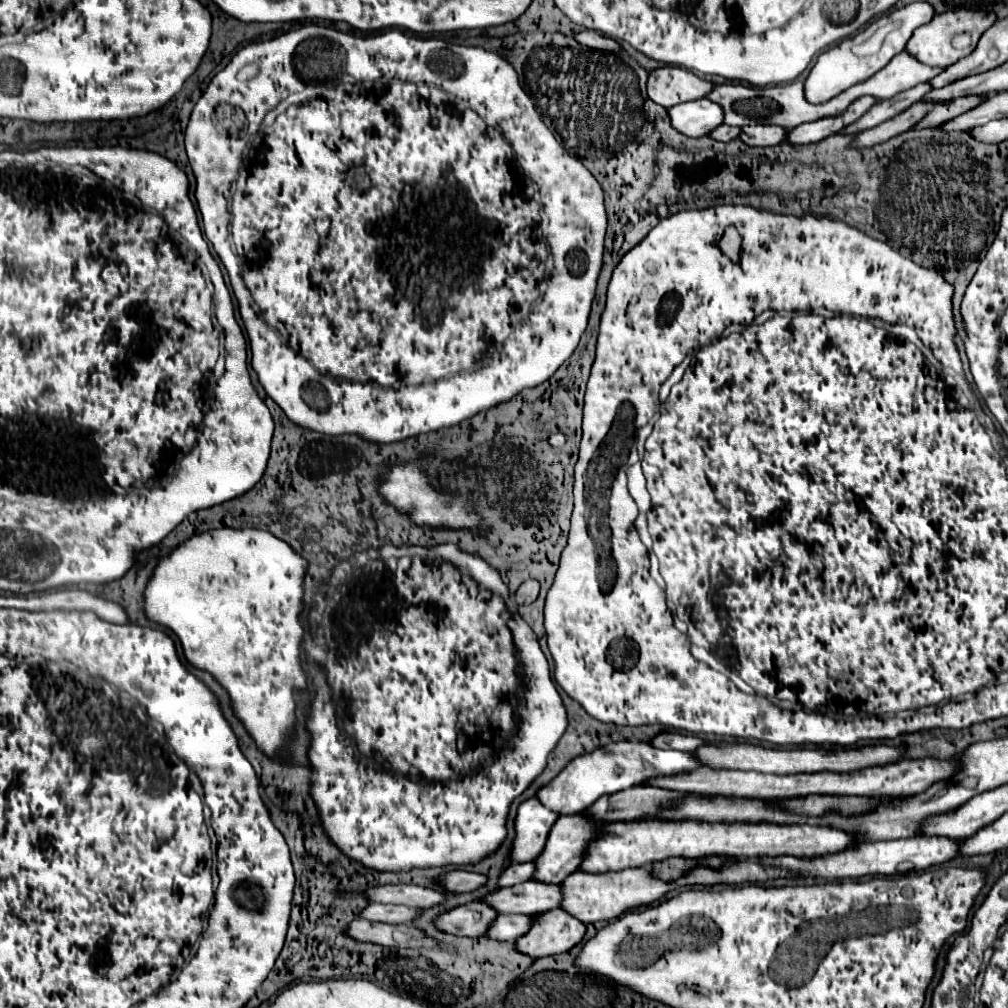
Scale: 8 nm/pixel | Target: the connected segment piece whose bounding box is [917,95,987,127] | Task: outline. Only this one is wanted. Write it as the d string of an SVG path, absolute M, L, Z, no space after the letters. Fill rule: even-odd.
M967 95L967 97L957 97L957 99L949 99L945 103L939 103L937 109L927 113L925 121L921 121L921 125L917 125L917 127L937 127L941 123L947 123L947 121L955 119L957 115L981 105L985 99L987 99L985 95Z

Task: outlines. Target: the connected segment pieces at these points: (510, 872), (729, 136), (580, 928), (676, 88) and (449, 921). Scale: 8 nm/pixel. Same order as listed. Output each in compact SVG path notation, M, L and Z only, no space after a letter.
M531 861L531 863L513 863L513 865L509 865L509 867L501 873L499 885L501 885L501 887L511 887L511 885L517 885L517 883L523 883L523 881L533 879L533 875L535 875L535 865L533 865L533 861Z
M721 125L721 129L715 129L709 137L713 137L715 141L733 141L733 139L739 139L739 133L741 133L739 127Z
M553 909L537 917L533 929L515 941L521 953L531 957L547 957L571 951L585 937L585 923L569 915L565 909Z
M659 67L649 73L647 93L661 107L669 109L685 101L703 99L713 91L713 83L683 67Z
M483 901L461 905L441 917L437 917L437 925L453 935L467 935L467 937L481 937L497 919L497 909Z

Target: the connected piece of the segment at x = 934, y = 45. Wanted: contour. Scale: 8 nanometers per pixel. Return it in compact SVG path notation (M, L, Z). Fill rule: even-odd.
M953 9L953 11L945 11L941 15L935 15L927 25L921 25L913 33L913 37L909 39L909 43L907 43L905 49L913 57L917 57L921 63L925 63L925 65L931 65L931 67L949 67L955 61L959 61L961 57L969 55L975 49L979 37L989 27L993 27L995 21L997 21L997 15L995 13L987 13L987 11L975 11L975 9ZM961 33L971 33L971 45L967 49L955 49L953 47L953 39L957 35L961 35Z

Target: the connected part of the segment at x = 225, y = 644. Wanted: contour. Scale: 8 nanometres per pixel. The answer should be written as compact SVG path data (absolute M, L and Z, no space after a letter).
M213 529L191 537L155 567L145 591L145 613L151 621L167 625L177 633L185 657L199 669L211 671L219 683L233 693L235 713L265 755L277 753L289 739L293 727L293 691L305 689L300 646L306 624L303 620L303 571L307 563L285 541L257 529Z

